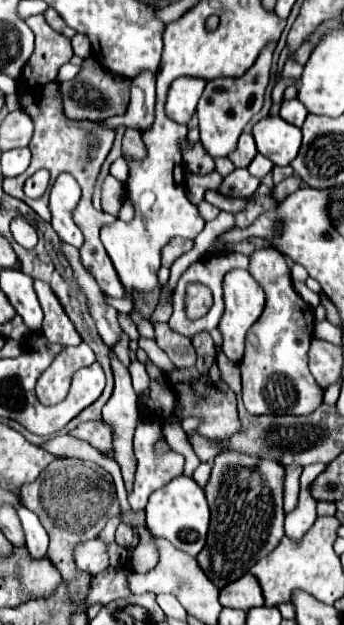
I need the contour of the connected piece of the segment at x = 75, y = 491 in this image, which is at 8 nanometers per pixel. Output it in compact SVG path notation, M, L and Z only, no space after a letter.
M56 459L42 471L42 475L20 489L20 503L26 505L32 513L38 515L44 529L50 535L48 557L50 563L60 571L62 581L70 585L70 593L74 593L74 601L82 601L86 597L86 589L90 587L90 573L80 571L74 565L74 545L82 541L96 539L104 529L106 521L120 513L120 505L116 499L116 489L112 475L96 465L94 461L82 459Z

